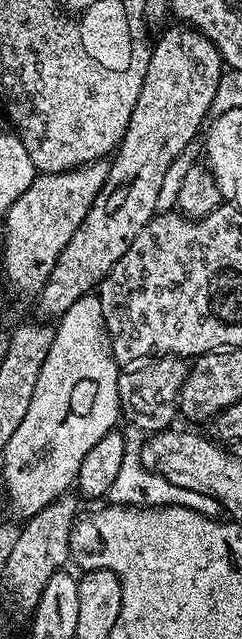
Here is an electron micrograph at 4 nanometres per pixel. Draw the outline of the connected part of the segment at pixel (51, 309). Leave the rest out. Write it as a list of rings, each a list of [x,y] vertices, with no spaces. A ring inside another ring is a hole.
[[[174,25],[169,27],[159,39],[157,37],[154,39],[149,68],[145,72],[145,84],[141,84],[141,96],[137,96],[133,116],[129,116],[129,128],[125,128],[125,136],[119,141],[110,159],[105,184],[101,192],[97,192],[91,211],[85,216],[81,228],[77,228],[77,232],[73,234],[73,240],[69,240],[69,244],[61,252],[59,263],[53,268],[49,280],[37,295],[39,310],[47,317],[44,319],[58,319],[69,308],[73,308],[75,301],[81,296],[92,293],[113,268],[113,264],[117,264],[117,260],[121,260],[121,256],[129,252],[129,244],[133,244],[137,232],[141,232],[141,228],[145,228],[145,224],[149,224],[149,220],[155,217],[160,209],[159,196],[164,193],[162,184],[165,172],[177,156],[181,156],[183,151],[191,146],[190,142],[198,134],[200,137],[208,121],[213,96],[217,96],[217,84],[225,72],[223,57],[217,52],[213,40],[206,38],[194,26]]]

